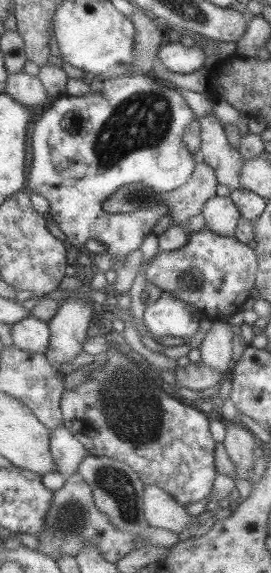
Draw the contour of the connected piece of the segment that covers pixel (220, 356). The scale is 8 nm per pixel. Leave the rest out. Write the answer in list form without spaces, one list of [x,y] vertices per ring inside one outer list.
[[[213,321],[211,329],[204,337],[198,349],[201,352],[202,361],[219,370],[221,373],[231,370],[233,361],[233,336],[234,327],[227,321]]]

